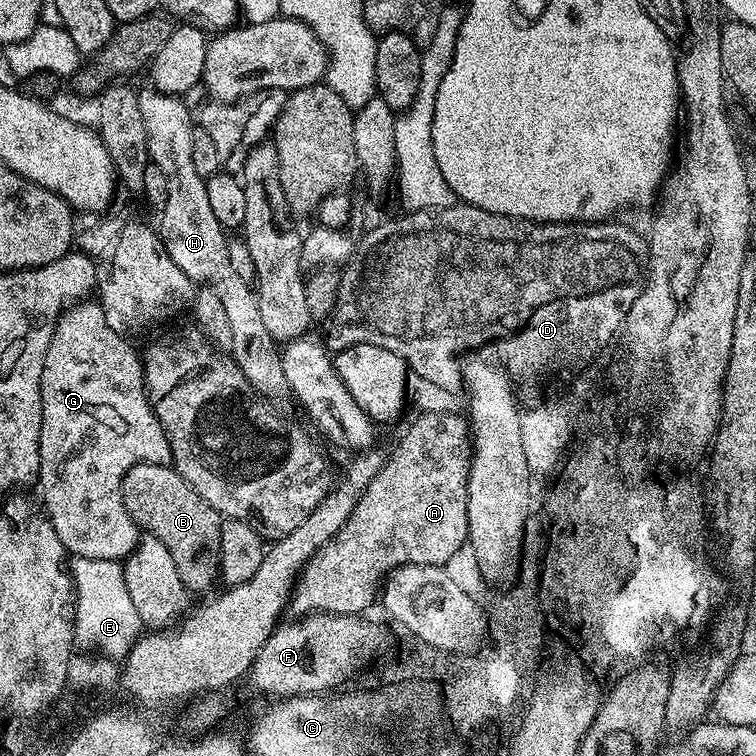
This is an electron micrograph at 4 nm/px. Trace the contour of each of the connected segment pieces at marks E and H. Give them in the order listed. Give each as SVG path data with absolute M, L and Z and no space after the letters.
M72 556L70 560L72 583L76 589L76 639L75 643L84 648L93 648L93 653L109 658L123 658L135 646L142 635L144 623L130 598L126 586L123 567L114 560L91 560L81 556Z
M151 86L139 89L142 108L142 119L145 123L146 138L148 139L149 158L151 163L166 174L168 189L166 190L166 206L159 213L160 226L158 233L169 252L175 265L195 282L207 282L216 291L218 298L222 298L222 306L226 309L230 321L230 355L246 378L258 391L269 398L280 398L287 393L288 382L286 374L282 374L281 349L278 341L272 337L270 330L266 330L262 322L262 313L258 311L258 298L256 289L246 278L238 278L237 272L230 267L230 254L233 249L228 245L226 229L214 218L214 209L206 194L206 179L198 174L198 166L194 166L194 146L196 145L196 132L194 131L194 112L191 112L183 103L181 97L171 96L159 92Z

